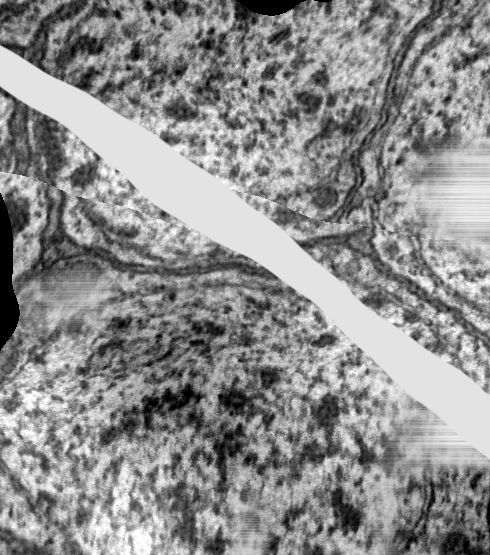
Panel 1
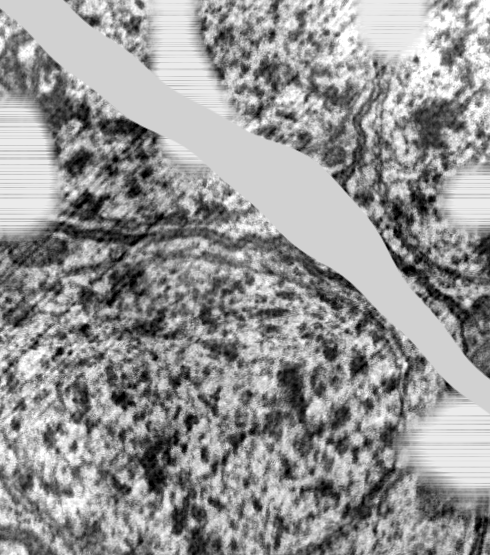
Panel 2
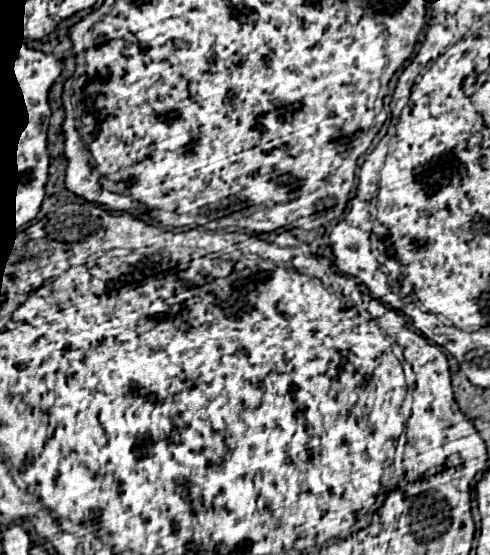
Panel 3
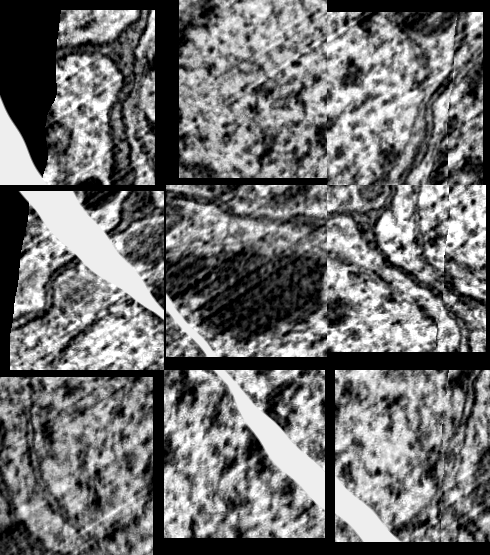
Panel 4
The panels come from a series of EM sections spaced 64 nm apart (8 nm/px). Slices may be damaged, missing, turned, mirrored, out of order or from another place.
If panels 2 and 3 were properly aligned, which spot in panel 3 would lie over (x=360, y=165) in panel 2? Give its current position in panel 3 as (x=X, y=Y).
(x=351, y=216)

